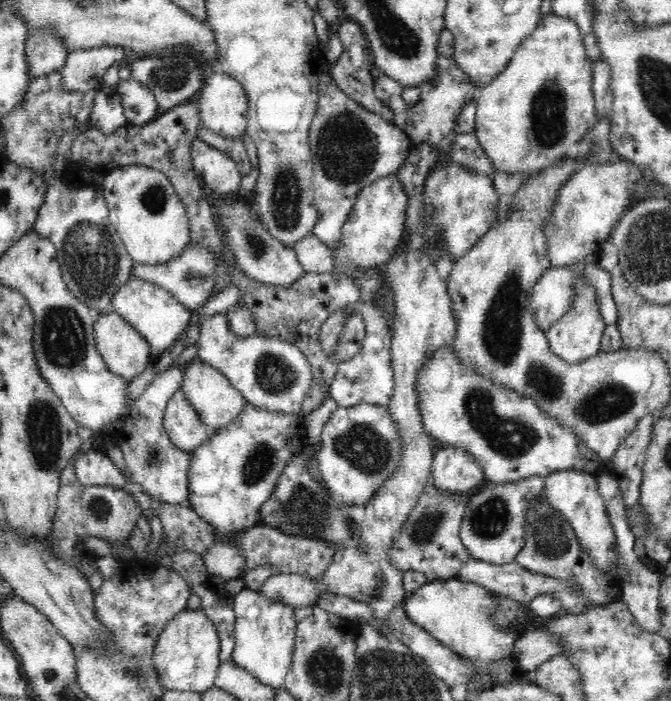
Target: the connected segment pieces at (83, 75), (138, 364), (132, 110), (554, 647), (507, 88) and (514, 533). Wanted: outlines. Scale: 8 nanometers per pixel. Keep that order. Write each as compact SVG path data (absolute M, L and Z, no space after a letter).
M96 46L86 50L69 52L61 74L61 89L68 92L88 92L102 82L107 68L120 64L129 49L121 46Z
M114 310L100 313L94 321L95 343L104 359L107 367L118 376L131 381L146 370L146 366L151 366L155 361L152 358L151 348L144 336L140 335L132 326Z
M119 79L115 87L121 94L128 124L143 125L156 118L159 106L148 86L136 80Z
M547 630L520 632L513 646L513 655L518 659L523 671L529 675L533 675L540 663L562 651L561 642L554 640L553 634Z
M553 12L540 17L538 26L521 42L502 74L481 89L476 98L473 132L494 170L510 175L536 174L566 157L570 146L578 144L598 121L592 85L593 62L586 52L578 24Z
M538 475L528 477L516 482L503 482L486 484L486 488L473 495L467 502L460 536L468 552L474 559L486 561L490 564L505 565L515 560L525 544L526 536L526 510L532 500L544 495L545 478Z

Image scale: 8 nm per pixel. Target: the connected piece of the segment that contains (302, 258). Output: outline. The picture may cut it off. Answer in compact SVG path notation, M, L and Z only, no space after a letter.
M315 235L306 236L292 246L298 263L306 273L334 273L336 259L332 249Z

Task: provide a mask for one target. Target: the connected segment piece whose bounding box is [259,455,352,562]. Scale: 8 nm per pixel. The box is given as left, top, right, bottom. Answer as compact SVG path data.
M296 455L296 458L288 462L282 475L278 477L277 487L273 490L271 497L262 503L259 521L286 534L306 538L313 536L331 542L337 550L333 560L338 562L342 558L346 544L352 539L349 504L334 498L333 493L326 490L318 479L311 477L311 472L305 469L305 460L305 455Z

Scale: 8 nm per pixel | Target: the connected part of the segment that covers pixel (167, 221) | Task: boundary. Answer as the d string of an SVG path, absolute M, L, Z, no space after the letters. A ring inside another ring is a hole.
M140 165L112 169L105 175L102 188L110 211L110 223L118 231L134 263L158 266L179 258L191 240L190 220L163 172Z

